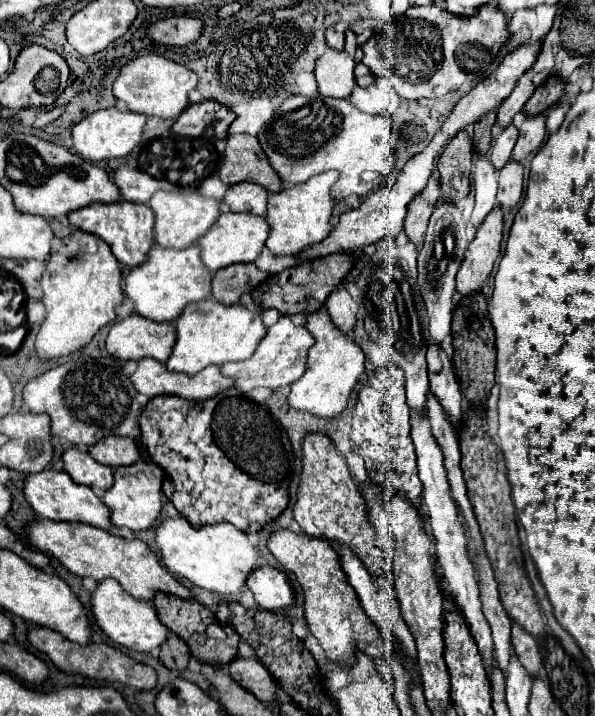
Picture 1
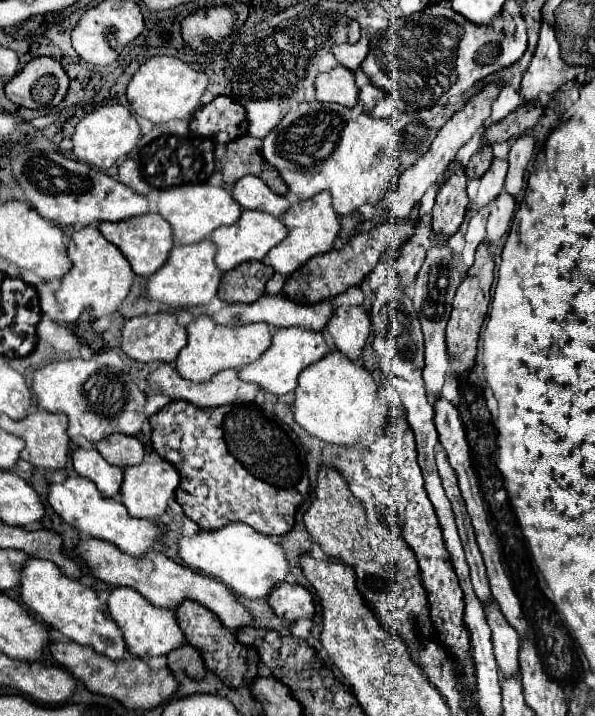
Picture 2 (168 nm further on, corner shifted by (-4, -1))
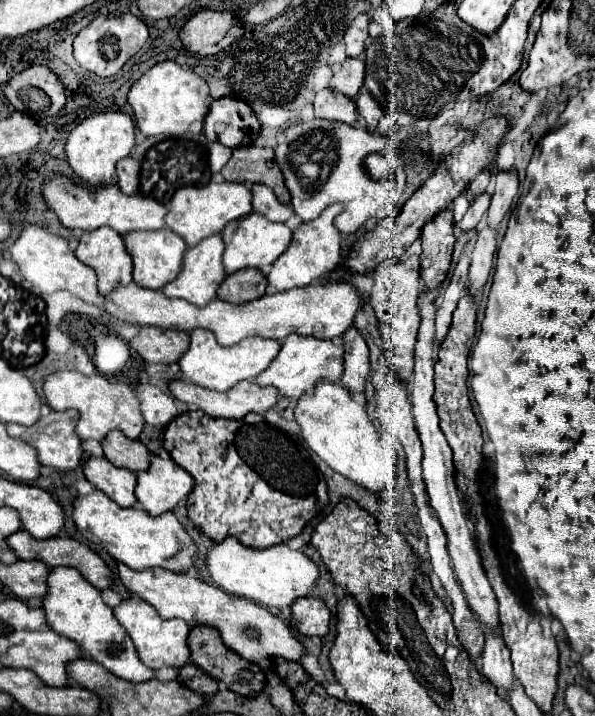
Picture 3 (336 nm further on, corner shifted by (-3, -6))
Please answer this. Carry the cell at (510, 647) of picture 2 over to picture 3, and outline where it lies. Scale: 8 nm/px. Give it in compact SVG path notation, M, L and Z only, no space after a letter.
M423 298L419 300L419 310L421 310L421 328L419 328L419 336L417 336L417 346L415 346L415 374L411 380L411 412L415 418L415 428L423 446L423 480L427 486L427 494L429 494L429 504L433 506L445 538L447 538L447 552L453 564L453 570L457 574L457 580L461 584L461 590L465 592L465 598L469 602L469 608L473 612L479 614L481 622L487 628L495 628L499 626L499 612L497 612L497 602L495 602L495 594L493 588L487 582L487 576L483 572L481 566L481 558L477 554L475 548L475 540L473 540L473 522L467 518L465 514L465 506L461 502L461 496L455 488L455 470L451 464L451 448L445 442L445 436L439 428L439 416L437 416L437 408L433 402L433 392L435 392L435 384L433 384L433 352L435 352L435 342L433 342L433 330L435 330L435 304L425 302Z

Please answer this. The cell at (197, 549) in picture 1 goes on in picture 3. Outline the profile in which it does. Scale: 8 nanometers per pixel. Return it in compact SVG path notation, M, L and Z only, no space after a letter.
M227 538L209 550L207 568L211 580L221 590L251 602L259 602L267 608L289 608L297 598L311 596L315 582L319 580L319 566L301 550L291 550L287 544L277 544L265 550L251 550L235 538Z

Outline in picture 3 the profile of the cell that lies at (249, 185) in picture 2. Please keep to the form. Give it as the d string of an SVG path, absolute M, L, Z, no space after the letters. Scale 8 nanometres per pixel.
M253 184L251 192L253 192L253 212L269 218L271 222L287 222L295 214L293 208L281 204L267 186Z

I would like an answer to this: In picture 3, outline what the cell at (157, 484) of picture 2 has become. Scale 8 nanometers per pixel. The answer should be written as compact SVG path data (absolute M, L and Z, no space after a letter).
M151 456L151 468L137 474L137 502L153 516L173 510L191 490L191 474L171 458Z

